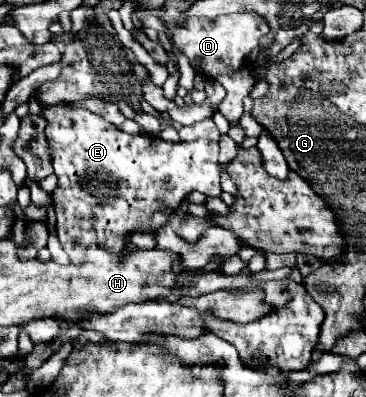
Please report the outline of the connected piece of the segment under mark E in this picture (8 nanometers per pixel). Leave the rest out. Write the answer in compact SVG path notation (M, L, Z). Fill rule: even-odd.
M70 102L42 110L58 186L52 192L56 230L62 248L74 264L84 260L90 244L120 252L124 238L134 230L158 230L168 224L180 202L194 190L220 196L218 142L164 142L152 134L126 134Z

